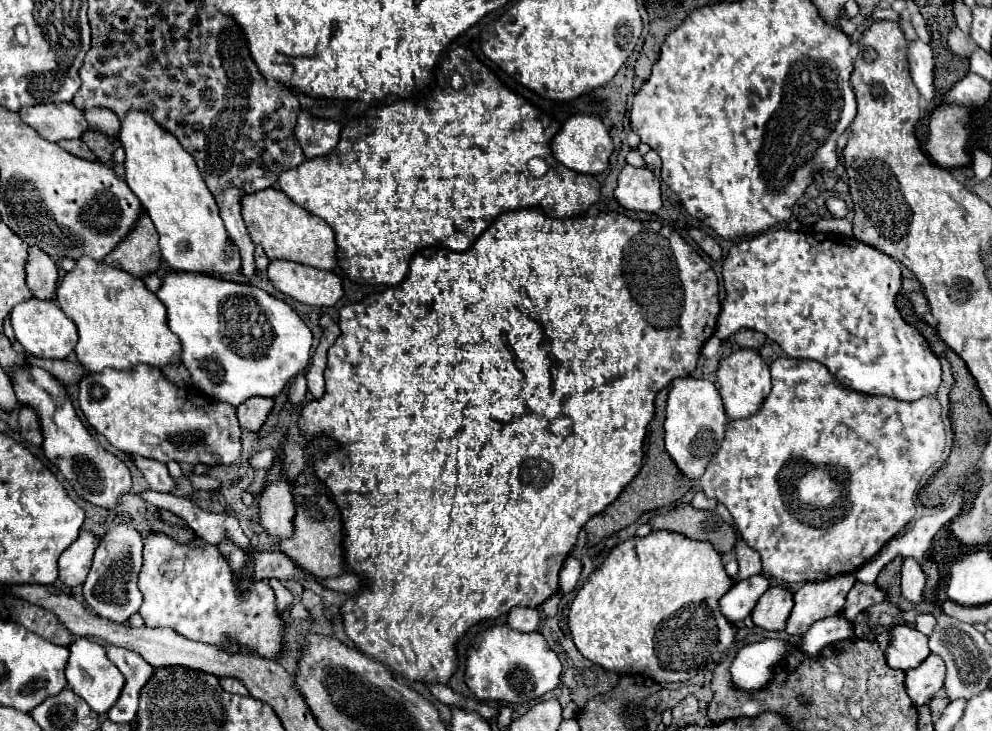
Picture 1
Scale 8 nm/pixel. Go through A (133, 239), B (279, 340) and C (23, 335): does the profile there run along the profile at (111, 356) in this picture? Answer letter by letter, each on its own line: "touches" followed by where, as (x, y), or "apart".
A: touches (122, 269)
B: touches (169, 326)
C: touches (71, 319)

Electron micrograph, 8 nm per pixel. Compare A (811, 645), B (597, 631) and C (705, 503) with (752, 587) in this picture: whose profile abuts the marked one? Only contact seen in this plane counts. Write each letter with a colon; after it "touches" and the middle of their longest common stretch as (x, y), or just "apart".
A: apart
B: touches (720, 607)
C: apart

